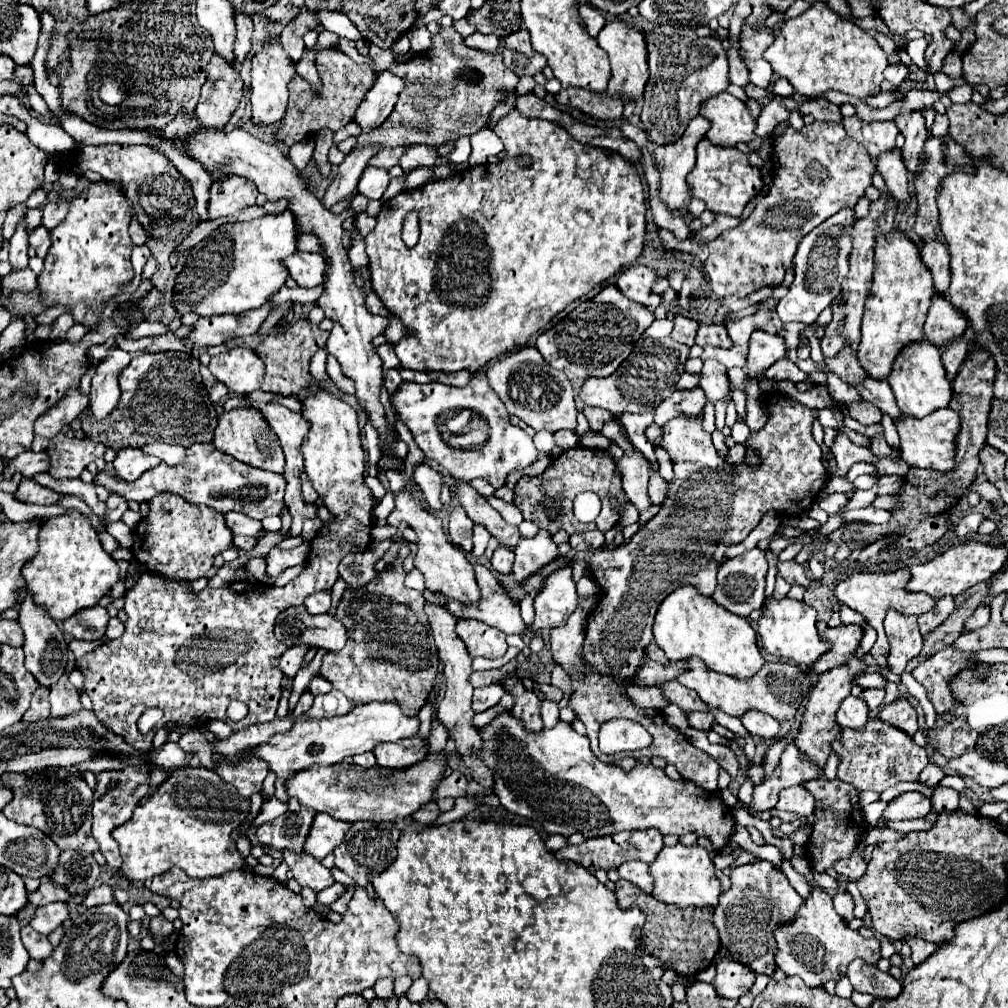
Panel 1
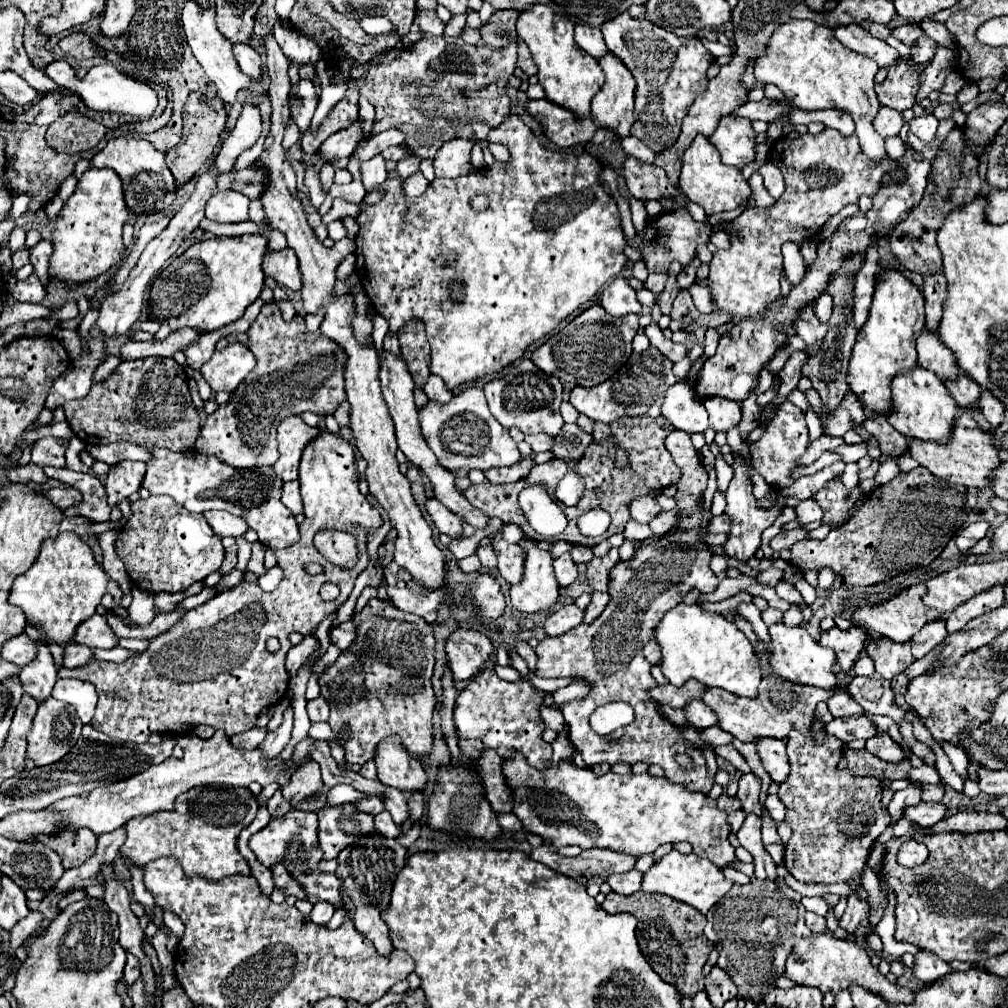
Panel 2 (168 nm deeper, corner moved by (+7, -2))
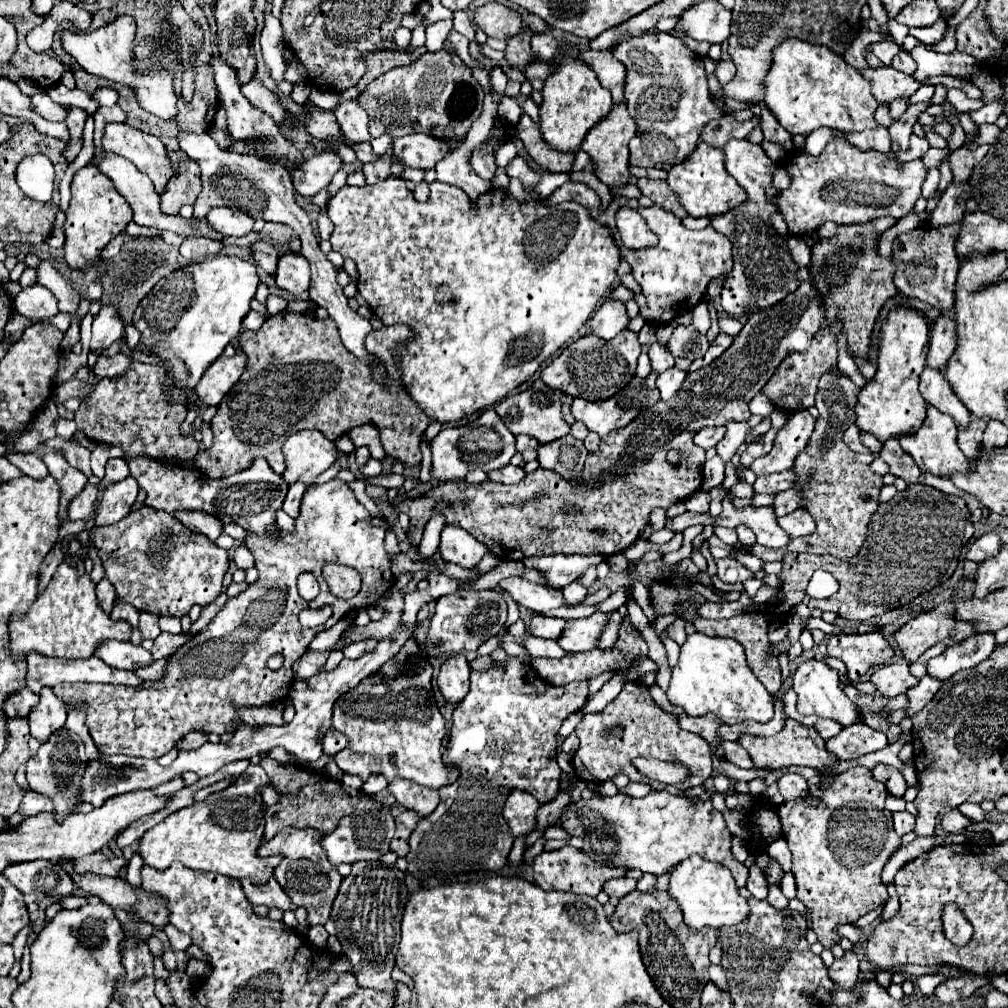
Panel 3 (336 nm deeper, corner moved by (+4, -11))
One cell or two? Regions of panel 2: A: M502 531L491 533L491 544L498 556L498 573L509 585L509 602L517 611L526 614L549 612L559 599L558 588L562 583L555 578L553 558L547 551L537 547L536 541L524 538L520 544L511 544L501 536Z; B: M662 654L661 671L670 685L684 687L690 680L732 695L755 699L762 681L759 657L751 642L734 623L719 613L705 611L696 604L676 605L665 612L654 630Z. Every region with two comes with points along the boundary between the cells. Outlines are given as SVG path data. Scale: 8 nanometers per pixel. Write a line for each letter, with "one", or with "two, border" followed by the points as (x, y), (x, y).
A: two, border (519, 544), (525, 550), (523, 574), (521, 581), (512, 585)
B: one

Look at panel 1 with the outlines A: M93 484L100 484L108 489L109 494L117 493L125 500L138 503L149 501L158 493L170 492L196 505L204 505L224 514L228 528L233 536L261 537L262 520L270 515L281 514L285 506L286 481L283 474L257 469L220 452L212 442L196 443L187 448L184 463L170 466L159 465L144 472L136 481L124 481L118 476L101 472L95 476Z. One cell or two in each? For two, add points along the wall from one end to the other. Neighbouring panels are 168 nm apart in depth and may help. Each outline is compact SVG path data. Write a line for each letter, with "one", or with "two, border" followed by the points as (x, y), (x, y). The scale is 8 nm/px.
A: two, border (224, 514), (233, 510), (261, 520)

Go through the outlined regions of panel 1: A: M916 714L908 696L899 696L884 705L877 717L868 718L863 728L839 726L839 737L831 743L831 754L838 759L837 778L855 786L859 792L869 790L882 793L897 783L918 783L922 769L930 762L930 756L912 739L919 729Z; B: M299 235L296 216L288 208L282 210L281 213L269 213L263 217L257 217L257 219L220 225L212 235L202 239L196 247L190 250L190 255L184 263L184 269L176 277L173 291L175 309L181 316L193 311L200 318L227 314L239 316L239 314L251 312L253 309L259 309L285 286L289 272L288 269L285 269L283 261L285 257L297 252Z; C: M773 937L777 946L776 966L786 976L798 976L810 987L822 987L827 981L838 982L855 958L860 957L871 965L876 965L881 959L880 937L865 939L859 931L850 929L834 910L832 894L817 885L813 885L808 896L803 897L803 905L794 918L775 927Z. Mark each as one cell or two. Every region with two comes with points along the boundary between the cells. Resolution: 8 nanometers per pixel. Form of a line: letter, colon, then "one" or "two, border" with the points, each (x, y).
A: two, border (877, 717), (901, 728), (912, 736)
B: one
C: one

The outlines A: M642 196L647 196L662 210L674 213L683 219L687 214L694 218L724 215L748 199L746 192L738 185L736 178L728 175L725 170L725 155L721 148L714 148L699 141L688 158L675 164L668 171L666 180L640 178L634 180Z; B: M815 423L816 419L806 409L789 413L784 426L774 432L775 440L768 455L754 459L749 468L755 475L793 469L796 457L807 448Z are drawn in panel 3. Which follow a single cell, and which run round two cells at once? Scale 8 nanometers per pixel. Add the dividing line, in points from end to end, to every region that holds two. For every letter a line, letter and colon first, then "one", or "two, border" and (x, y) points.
A: two, border (666, 180), (669, 189), (687, 213)
B: one

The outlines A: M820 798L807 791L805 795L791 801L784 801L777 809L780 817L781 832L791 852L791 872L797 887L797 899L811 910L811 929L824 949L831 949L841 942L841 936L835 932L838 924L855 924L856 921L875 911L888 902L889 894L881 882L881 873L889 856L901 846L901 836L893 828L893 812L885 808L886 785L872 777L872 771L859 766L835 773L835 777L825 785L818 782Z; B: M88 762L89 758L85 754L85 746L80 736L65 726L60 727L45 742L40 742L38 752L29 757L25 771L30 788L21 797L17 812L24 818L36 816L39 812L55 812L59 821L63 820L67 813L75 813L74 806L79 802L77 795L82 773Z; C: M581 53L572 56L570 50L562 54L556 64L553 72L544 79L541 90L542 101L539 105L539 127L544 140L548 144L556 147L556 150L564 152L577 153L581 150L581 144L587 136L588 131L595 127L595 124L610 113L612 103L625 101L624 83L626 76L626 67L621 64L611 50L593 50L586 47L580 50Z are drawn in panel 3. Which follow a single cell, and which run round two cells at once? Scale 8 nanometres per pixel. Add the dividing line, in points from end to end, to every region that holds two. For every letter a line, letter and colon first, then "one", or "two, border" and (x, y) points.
A: one
B: two, border (29, 789), (48, 795), (54, 801), (53, 811)
C: two, border (577, 54), (610, 92), (613, 102)

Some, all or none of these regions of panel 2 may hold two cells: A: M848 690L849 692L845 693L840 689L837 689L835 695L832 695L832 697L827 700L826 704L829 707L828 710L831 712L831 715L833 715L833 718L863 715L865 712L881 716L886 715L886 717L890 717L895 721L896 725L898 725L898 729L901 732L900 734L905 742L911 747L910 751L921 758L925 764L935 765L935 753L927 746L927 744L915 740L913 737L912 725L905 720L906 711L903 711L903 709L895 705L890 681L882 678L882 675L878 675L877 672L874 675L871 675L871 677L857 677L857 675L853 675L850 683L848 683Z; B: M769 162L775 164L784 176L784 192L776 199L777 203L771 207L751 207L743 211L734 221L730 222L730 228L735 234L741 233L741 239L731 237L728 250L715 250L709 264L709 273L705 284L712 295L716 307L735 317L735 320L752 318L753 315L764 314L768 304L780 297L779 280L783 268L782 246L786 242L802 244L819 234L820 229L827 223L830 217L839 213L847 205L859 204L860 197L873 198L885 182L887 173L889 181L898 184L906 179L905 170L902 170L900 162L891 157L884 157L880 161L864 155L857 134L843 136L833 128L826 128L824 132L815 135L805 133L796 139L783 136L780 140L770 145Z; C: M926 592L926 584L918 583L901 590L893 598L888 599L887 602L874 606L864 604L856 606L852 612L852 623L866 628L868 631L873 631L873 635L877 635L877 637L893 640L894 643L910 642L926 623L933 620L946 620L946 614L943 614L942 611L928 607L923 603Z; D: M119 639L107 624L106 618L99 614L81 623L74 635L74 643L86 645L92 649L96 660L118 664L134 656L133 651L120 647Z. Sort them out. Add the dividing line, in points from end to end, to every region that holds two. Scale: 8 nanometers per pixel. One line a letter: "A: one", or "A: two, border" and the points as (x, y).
A: two, border (848, 692), (856, 702), (864, 712)
B: one
C: one
D: two, border (119, 647), (95, 648), (92, 650)

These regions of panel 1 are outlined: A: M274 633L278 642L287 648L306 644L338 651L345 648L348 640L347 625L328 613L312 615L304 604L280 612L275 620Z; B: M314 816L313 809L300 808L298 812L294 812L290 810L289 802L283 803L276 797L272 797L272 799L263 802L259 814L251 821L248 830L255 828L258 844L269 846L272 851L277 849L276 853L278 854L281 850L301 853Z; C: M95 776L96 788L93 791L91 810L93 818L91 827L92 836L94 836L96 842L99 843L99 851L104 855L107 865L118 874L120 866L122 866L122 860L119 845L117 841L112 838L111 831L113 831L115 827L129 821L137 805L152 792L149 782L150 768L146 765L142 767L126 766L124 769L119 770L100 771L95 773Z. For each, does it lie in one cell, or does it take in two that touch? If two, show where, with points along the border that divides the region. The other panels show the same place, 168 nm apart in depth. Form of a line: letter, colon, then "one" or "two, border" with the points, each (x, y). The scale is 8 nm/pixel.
A: one
B: two, border (289, 810), (286, 810), (270, 821), (263, 822), (255, 828)
C: one

